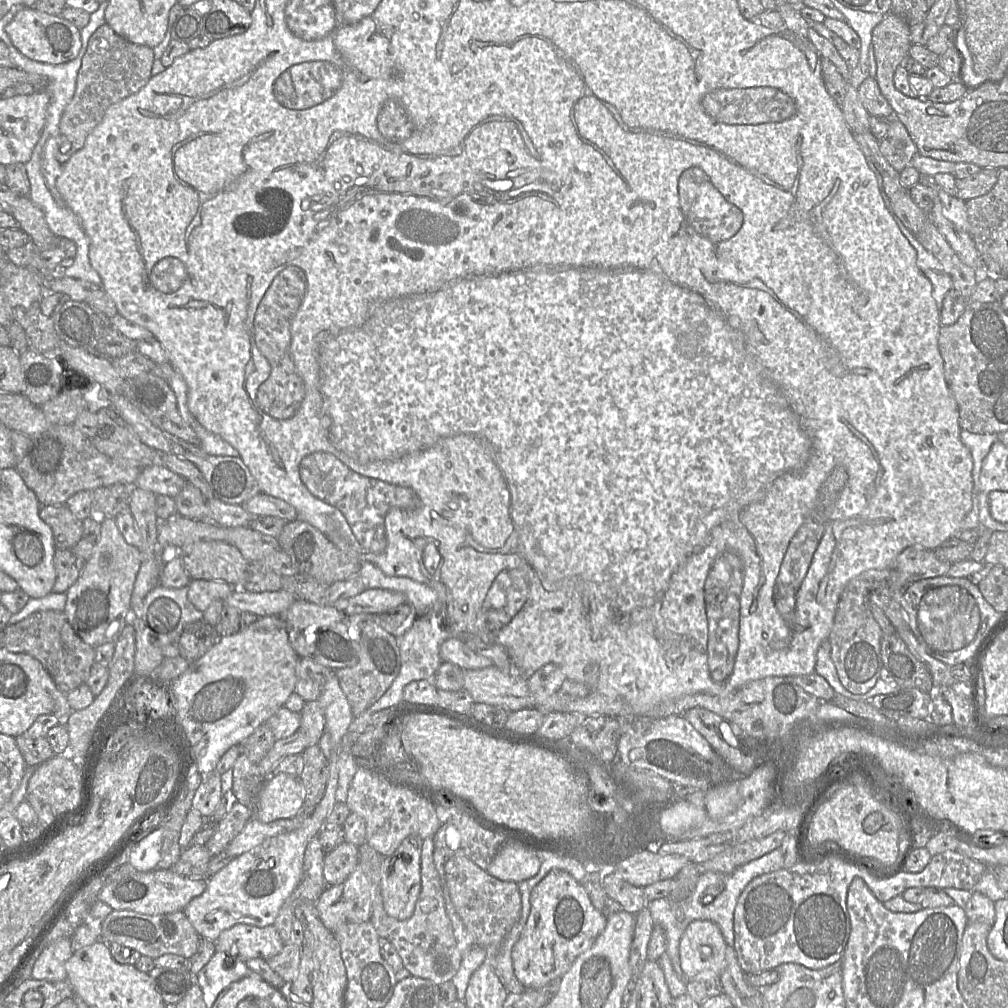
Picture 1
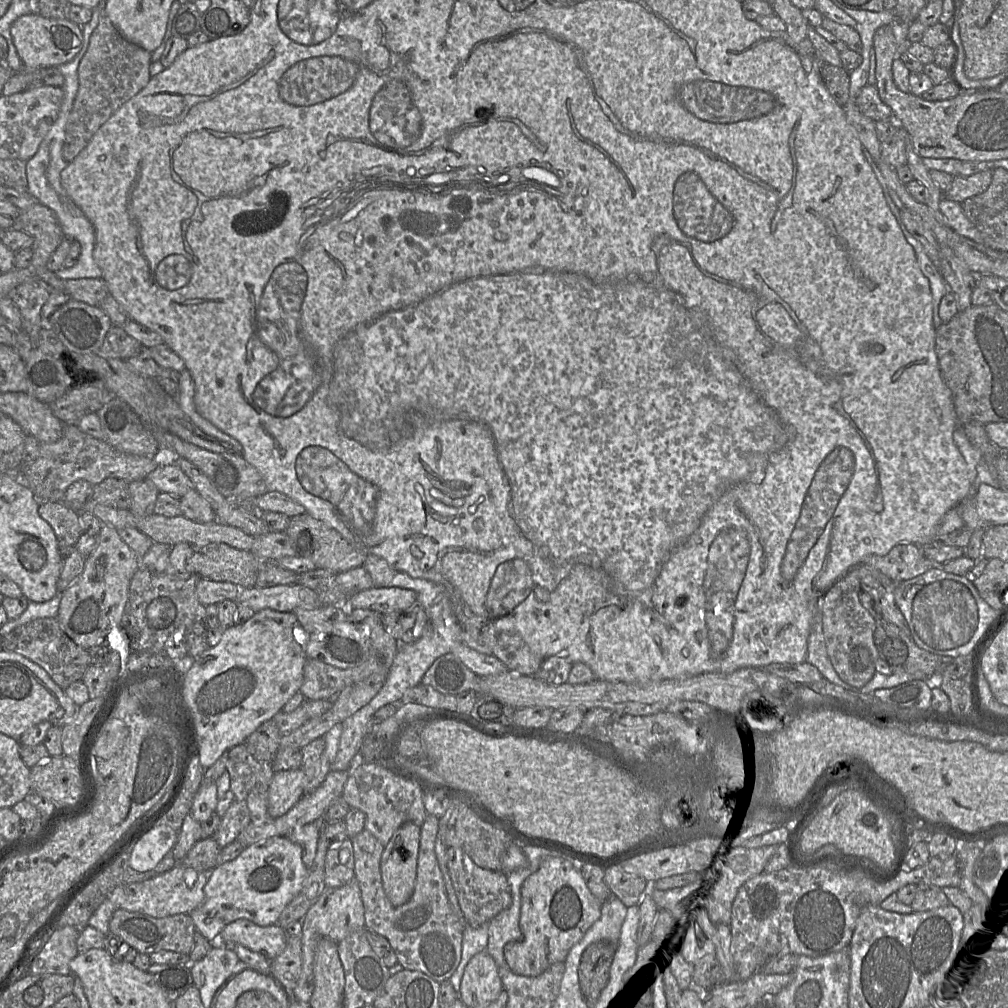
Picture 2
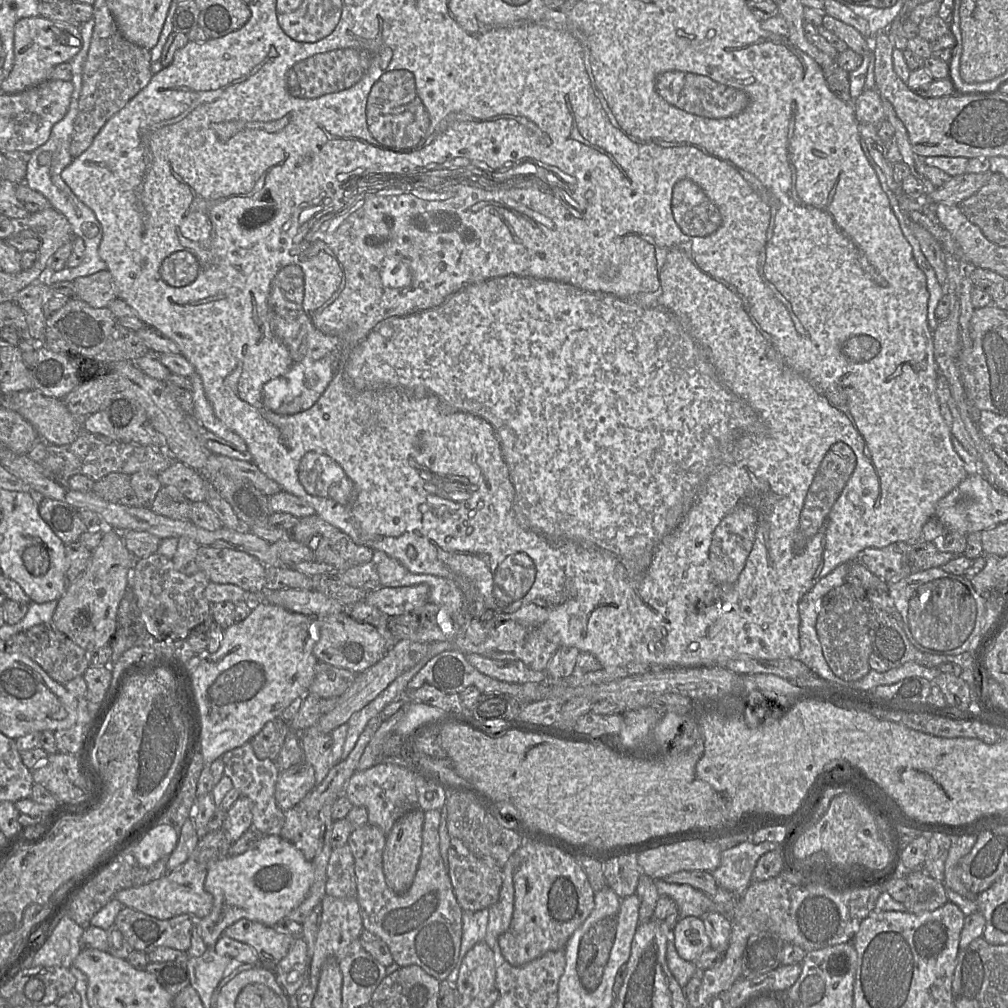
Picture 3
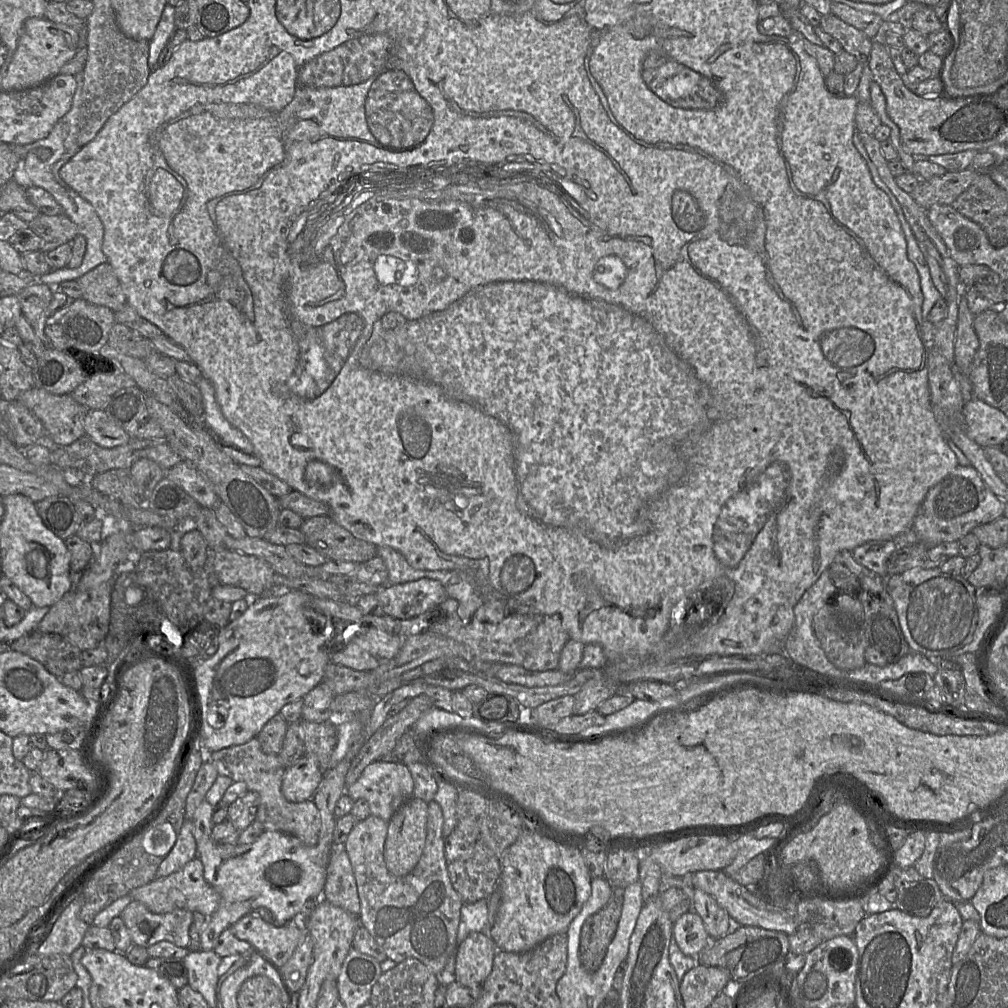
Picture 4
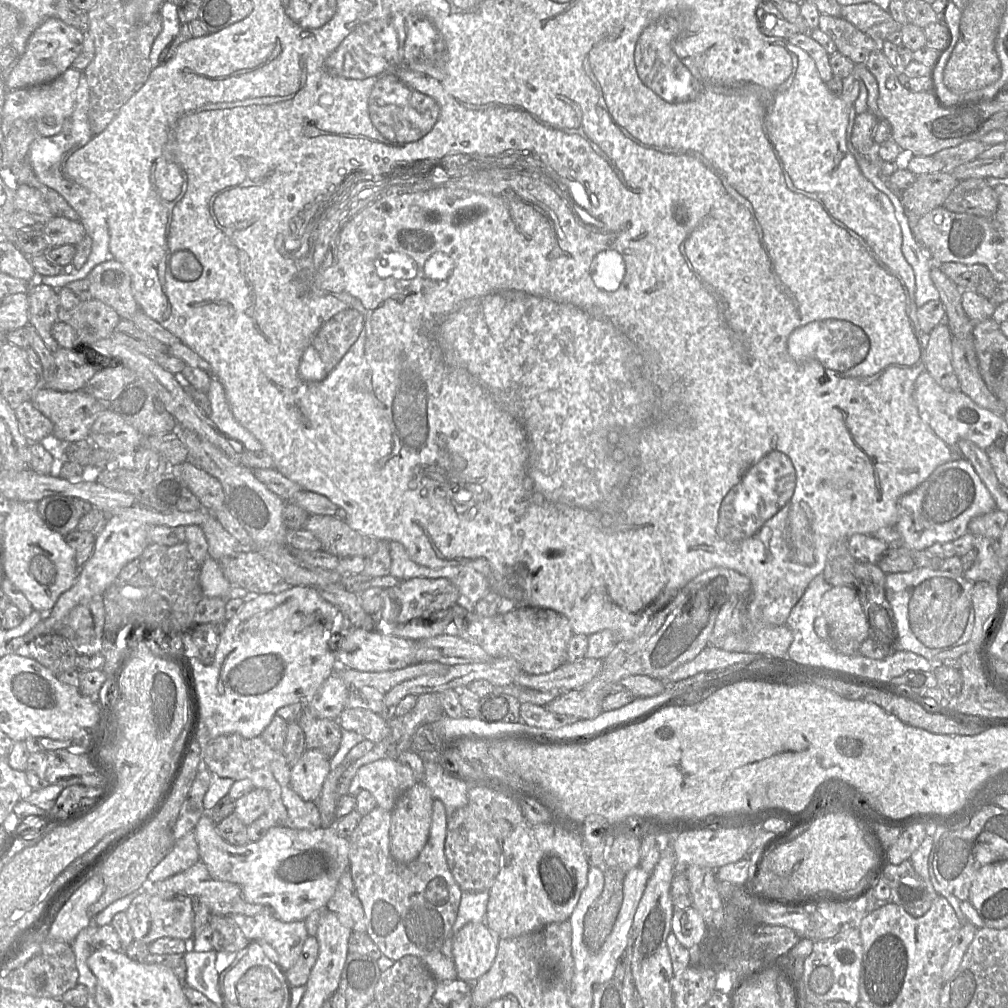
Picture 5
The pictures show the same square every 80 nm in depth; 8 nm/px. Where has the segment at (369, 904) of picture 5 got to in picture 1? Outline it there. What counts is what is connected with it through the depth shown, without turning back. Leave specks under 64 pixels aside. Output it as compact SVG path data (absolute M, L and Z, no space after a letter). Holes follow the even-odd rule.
M434 836L423 839L421 849L421 890L413 915L403 921L387 915L380 888L380 869L383 856L367 842L358 847L358 866L371 885L370 922L380 937L391 942L401 957L403 967L412 976L427 979L438 986L450 981L459 970L462 953L454 937L451 921L446 913L438 871L433 860Z

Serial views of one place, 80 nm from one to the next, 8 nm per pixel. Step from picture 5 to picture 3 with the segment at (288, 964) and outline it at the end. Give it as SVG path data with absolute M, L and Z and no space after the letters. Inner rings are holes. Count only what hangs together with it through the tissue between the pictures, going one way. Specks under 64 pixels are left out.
M246 918L228 926L223 935L251 946L258 955L259 963L271 968L275 968L287 955L296 938Z

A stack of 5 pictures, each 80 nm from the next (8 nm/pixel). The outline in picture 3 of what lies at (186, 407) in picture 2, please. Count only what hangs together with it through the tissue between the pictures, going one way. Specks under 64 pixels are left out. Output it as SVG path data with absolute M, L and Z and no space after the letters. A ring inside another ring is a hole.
M195 372L189 379L193 388L193 417L209 432L232 443L241 452L247 452L248 447L245 441L223 424L214 414L212 405L205 395L204 386L199 374Z

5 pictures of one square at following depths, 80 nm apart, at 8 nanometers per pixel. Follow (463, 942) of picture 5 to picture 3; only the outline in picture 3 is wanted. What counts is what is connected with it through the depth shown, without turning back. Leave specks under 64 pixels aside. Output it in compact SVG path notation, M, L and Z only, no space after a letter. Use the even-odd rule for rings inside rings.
M481 941L463 958L455 985L461 997L476 998L495 989L496 959L493 951Z

